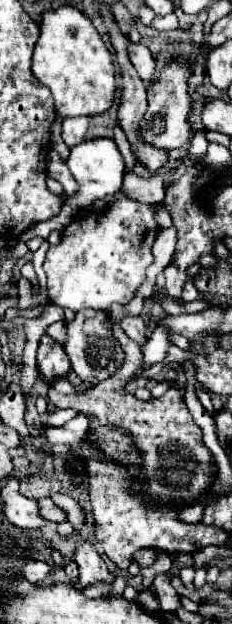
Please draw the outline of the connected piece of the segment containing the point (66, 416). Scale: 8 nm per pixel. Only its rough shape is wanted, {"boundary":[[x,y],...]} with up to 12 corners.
{"boundary":[[74,408],[48,411],[46,424],[61,426],[80,412]]}

